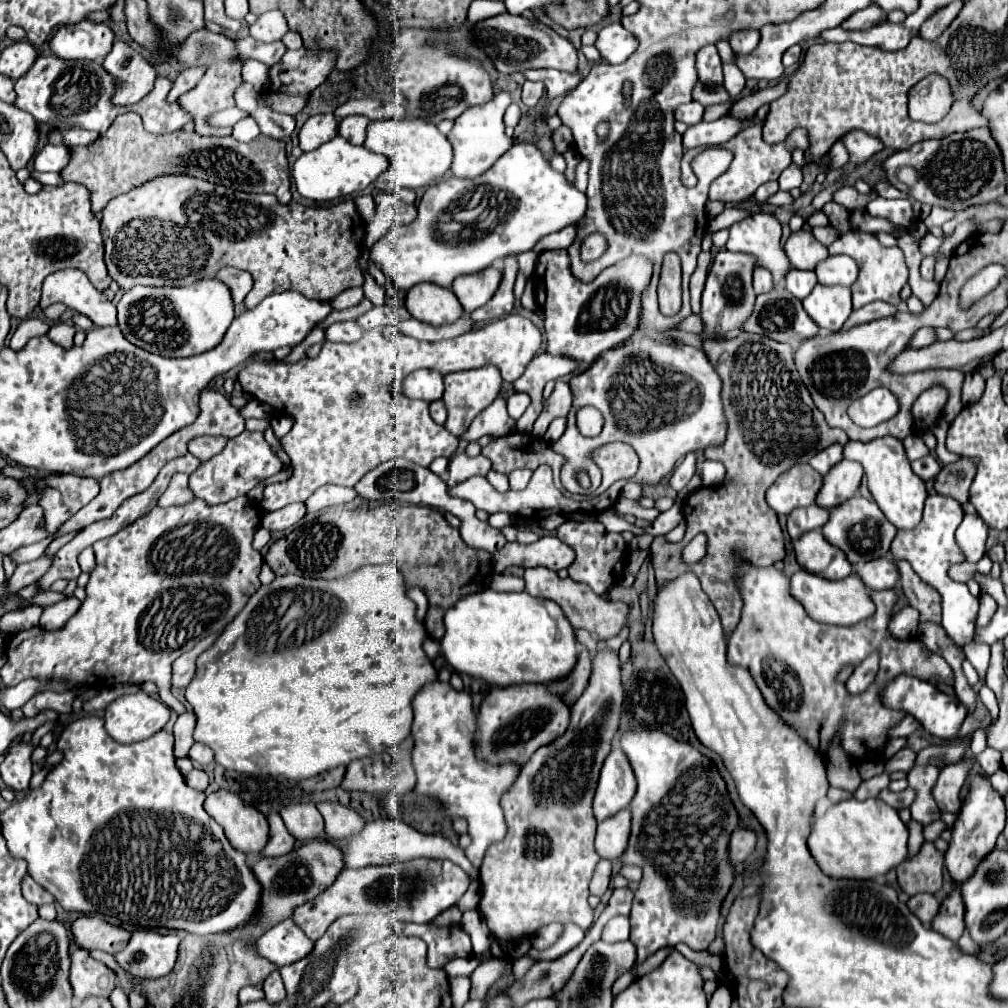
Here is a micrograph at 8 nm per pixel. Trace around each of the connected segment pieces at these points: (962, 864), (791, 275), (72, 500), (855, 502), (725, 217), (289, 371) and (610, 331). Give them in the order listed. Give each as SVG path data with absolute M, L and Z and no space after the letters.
M975 775L969 783L969 795L961 805L957 821L951 829L951 841L945 851L945 867L949 869L951 877L961 883L973 875L979 859L987 855L993 847L1001 831L1005 829L1005 805L999 791L991 785L987 775Z
M791 269L785 275L785 287L789 293L793 293L797 299L805 299L809 291L817 285L815 271L801 271L801 269Z
M47 475L37 481L39 505L45 511L47 531L53 533L73 513L99 493L97 479L79 475Z
M857 495L857 497L849 499L847 503L831 509L829 513L831 513L831 517L823 525L821 531L823 531L825 539L831 545L839 547L851 563L865 563L865 561L873 561L879 557L887 557L889 545L891 545L897 529L885 519L885 515L881 513L881 509L877 507L875 501L869 501L869 499L863 499Z
M725 208L721 214L709 220L706 232L713 235L713 233L716 233L721 229L728 229L733 223L740 221L749 215L747 210Z
M505 315L459 337L435 343L407 337L399 333L395 327L377 327L373 331L367 331L363 339L359 339L359 343L325 341L321 353L313 359L303 359L291 365L285 363L271 365L265 361L243 367L237 375L237 381L241 383L243 391L251 393L259 401L265 401L269 407L275 409L277 415L293 417L291 431L281 439L281 445L291 459L293 475L287 481L265 487L263 507L267 511L277 511L289 503L305 501L309 495L313 495L319 487L327 483L355 487L355 483L363 475L367 475L367 471L395 457L403 457L421 467L429 467L431 461L437 457L451 457L457 449L459 439L451 435L451 431L447 431L443 425L437 425L431 419L429 403L405 397L399 389L395 389L395 383L403 383L403 379L415 369L435 369L447 375L453 371L483 367L487 363L499 367L503 379L507 383L513 383L515 379L519 379L519 375L523 375L527 363L531 363L531 359L539 353L541 343L543 337L531 319L523 315Z
M565 249L543 251L537 257L533 285L537 303L545 313L547 353L579 359L587 367L603 351L631 337L639 329L641 293L647 289L651 275L651 259L645 255L629 255L617 265L607 267L591 283L581 283L569 271L569 255Z

